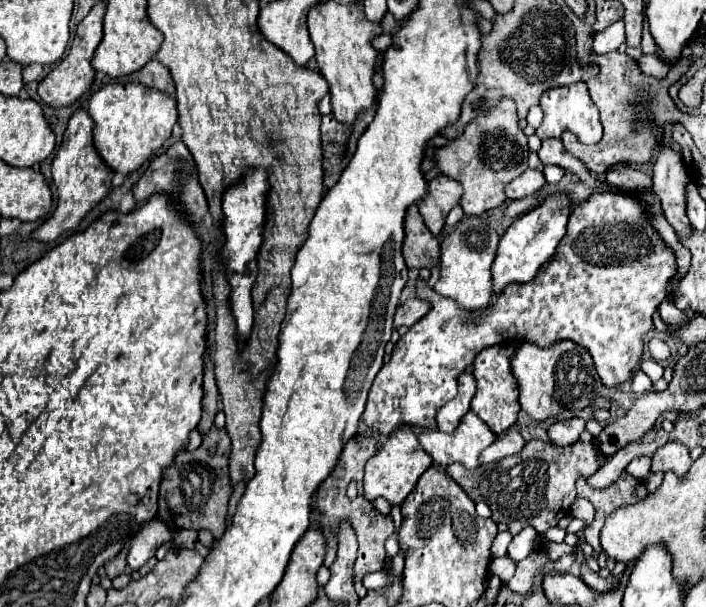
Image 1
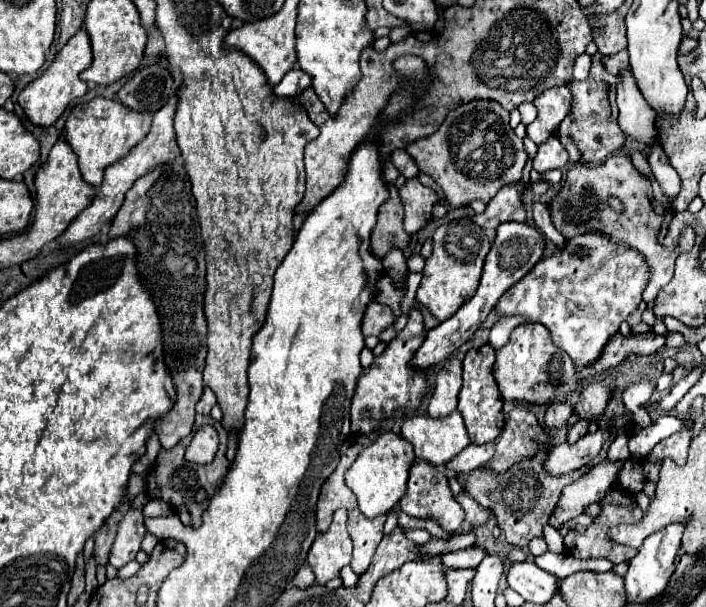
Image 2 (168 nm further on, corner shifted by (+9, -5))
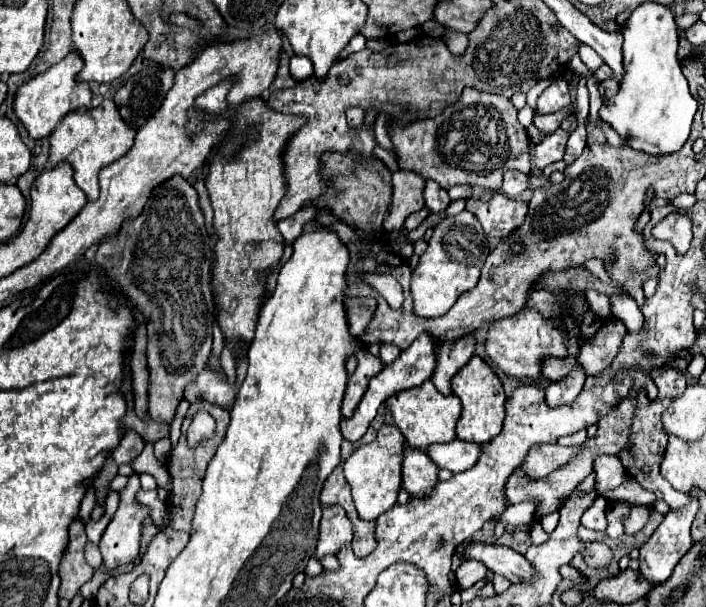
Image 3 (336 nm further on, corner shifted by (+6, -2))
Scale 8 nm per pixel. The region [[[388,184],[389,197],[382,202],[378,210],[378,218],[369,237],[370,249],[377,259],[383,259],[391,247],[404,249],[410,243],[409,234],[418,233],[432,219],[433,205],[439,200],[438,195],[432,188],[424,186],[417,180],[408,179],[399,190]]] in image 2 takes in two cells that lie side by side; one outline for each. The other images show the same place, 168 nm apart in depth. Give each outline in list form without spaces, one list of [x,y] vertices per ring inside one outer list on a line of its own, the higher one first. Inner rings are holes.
[[[417,178],[408,179],[398,194],[404,209],[403,229],[409,234],[418,233],[432,219],[433,205],[440,201],[438,195]]]
[[[388,184],[389,197],[382,202],[378,218],[369,237],[370,249],[377,259],[383,259],[391,247],[404,249],[410,243],[409,233],[403,229],[404,209],[397,188]]]

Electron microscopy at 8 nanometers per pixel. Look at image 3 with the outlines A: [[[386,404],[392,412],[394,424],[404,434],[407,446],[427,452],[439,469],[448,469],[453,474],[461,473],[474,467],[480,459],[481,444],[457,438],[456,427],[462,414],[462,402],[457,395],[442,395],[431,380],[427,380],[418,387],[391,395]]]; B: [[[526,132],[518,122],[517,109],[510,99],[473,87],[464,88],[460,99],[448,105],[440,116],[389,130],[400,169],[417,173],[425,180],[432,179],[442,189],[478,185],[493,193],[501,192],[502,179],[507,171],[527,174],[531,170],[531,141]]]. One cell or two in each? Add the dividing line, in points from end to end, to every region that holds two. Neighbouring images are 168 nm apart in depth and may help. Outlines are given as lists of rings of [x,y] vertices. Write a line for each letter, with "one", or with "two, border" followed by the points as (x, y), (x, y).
A: two, border (456, 438), (450, 442), (433, 443), (427, 451)
B: one

